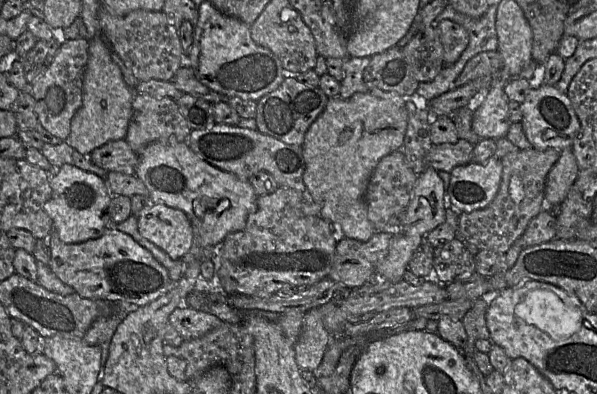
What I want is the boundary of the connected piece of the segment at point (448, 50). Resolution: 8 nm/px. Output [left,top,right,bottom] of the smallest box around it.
[436,19,469,64]

